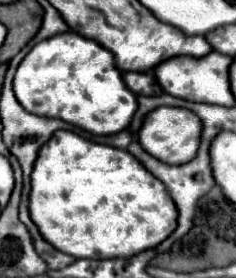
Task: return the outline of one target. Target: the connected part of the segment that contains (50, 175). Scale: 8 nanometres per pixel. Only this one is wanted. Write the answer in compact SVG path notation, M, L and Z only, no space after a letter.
M58 130L38 150L32 170L30 218L40 234L74 258L130 258L158 246L176 226L176 206L158 178L130 152Z

